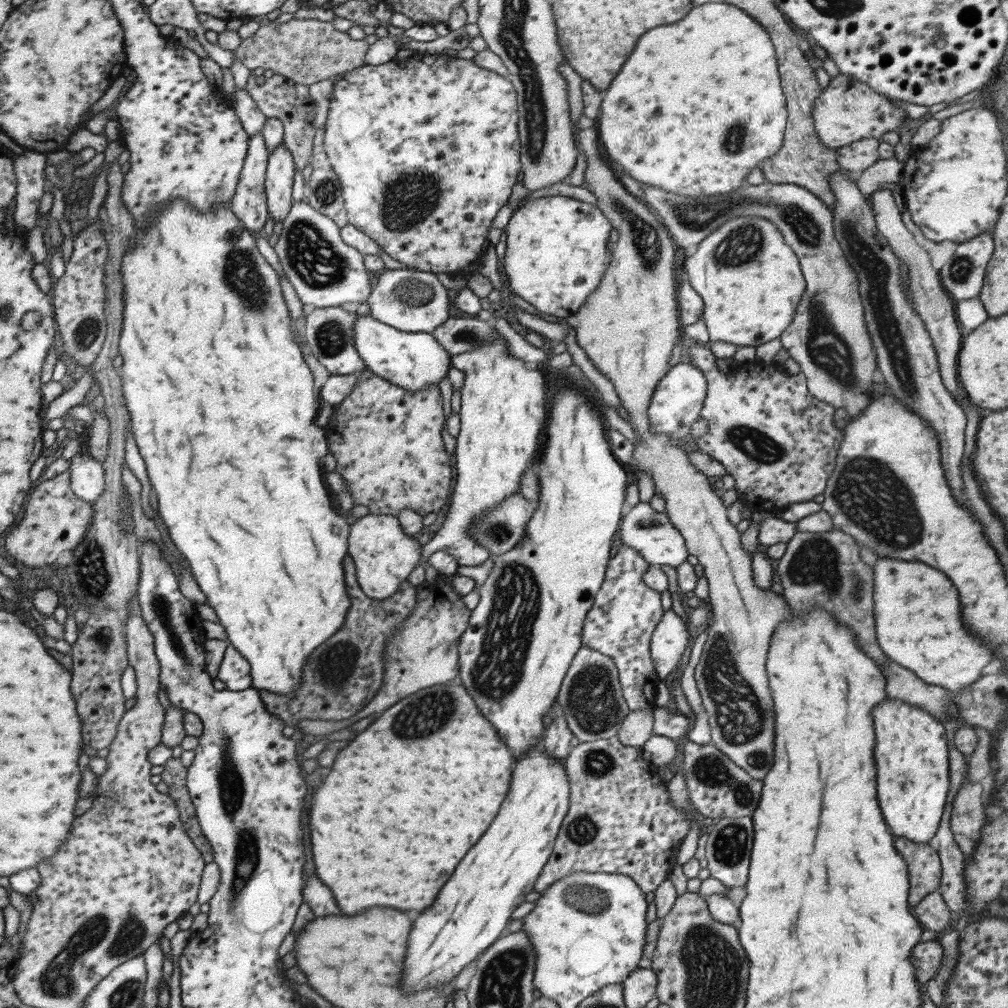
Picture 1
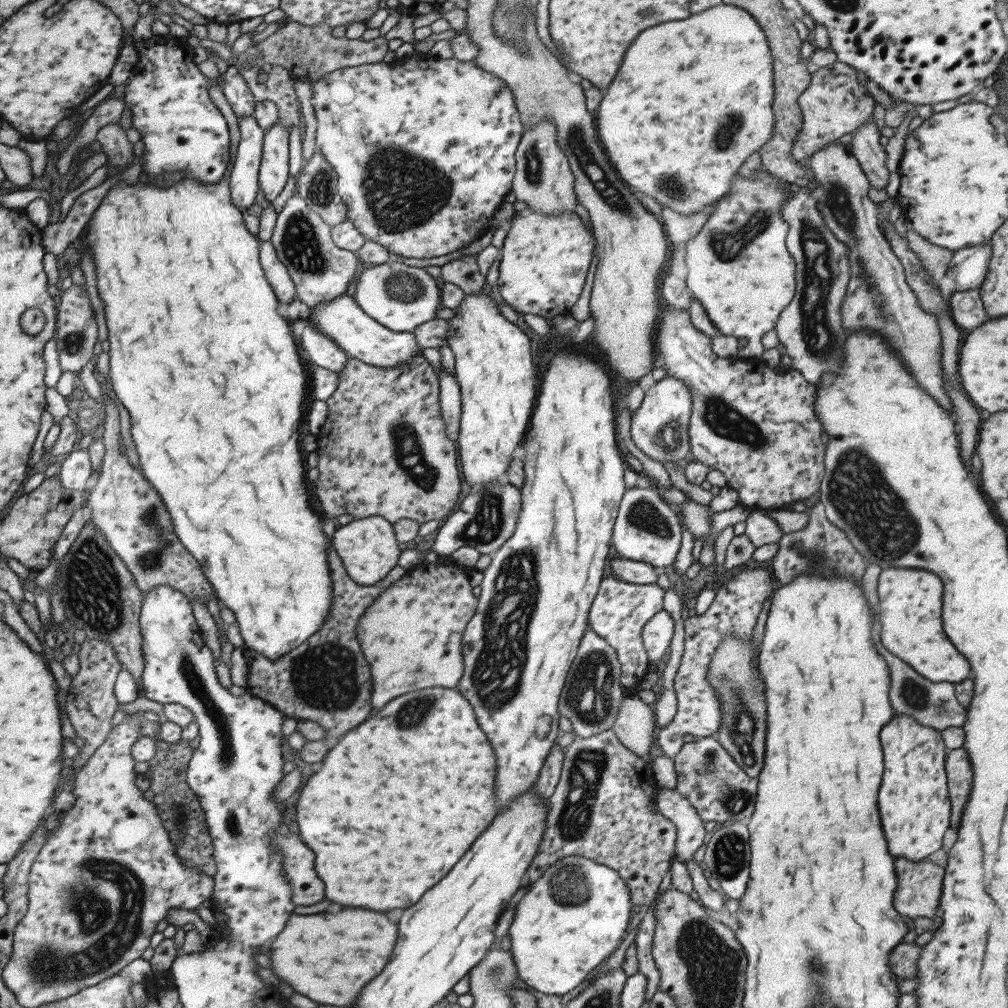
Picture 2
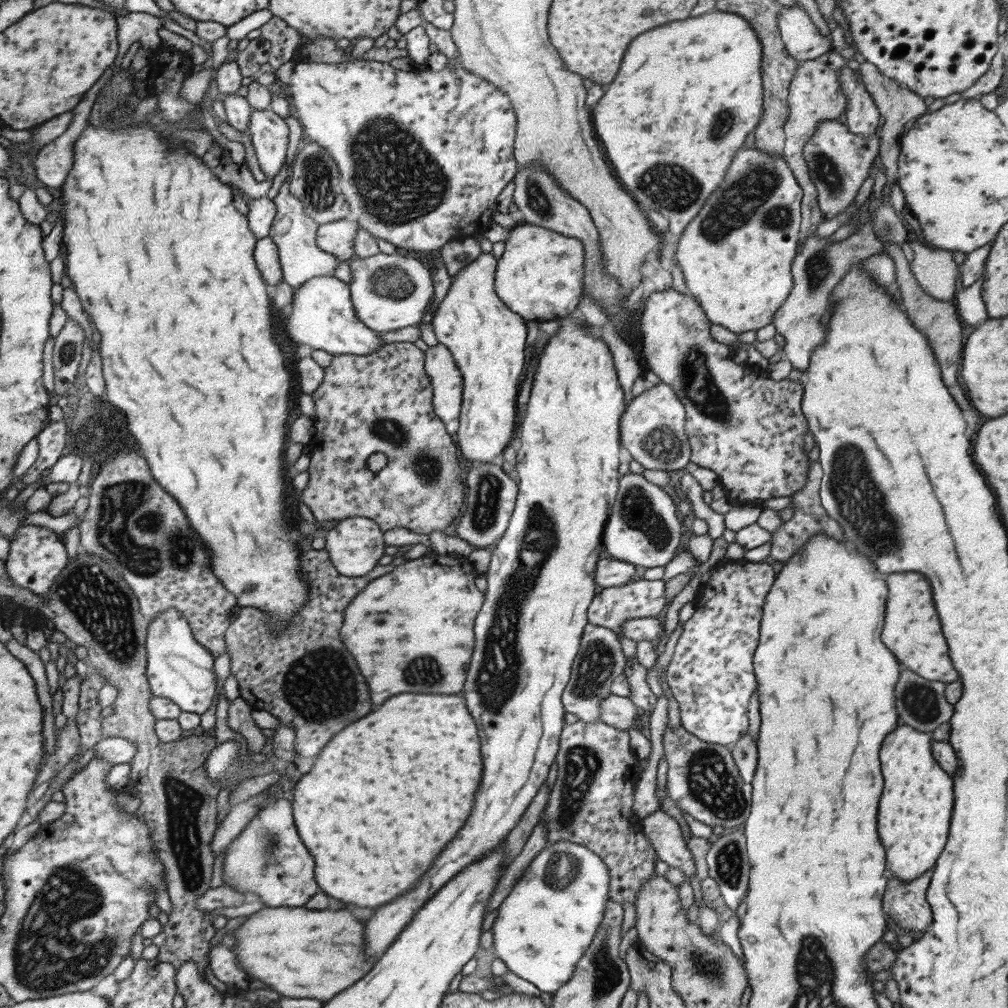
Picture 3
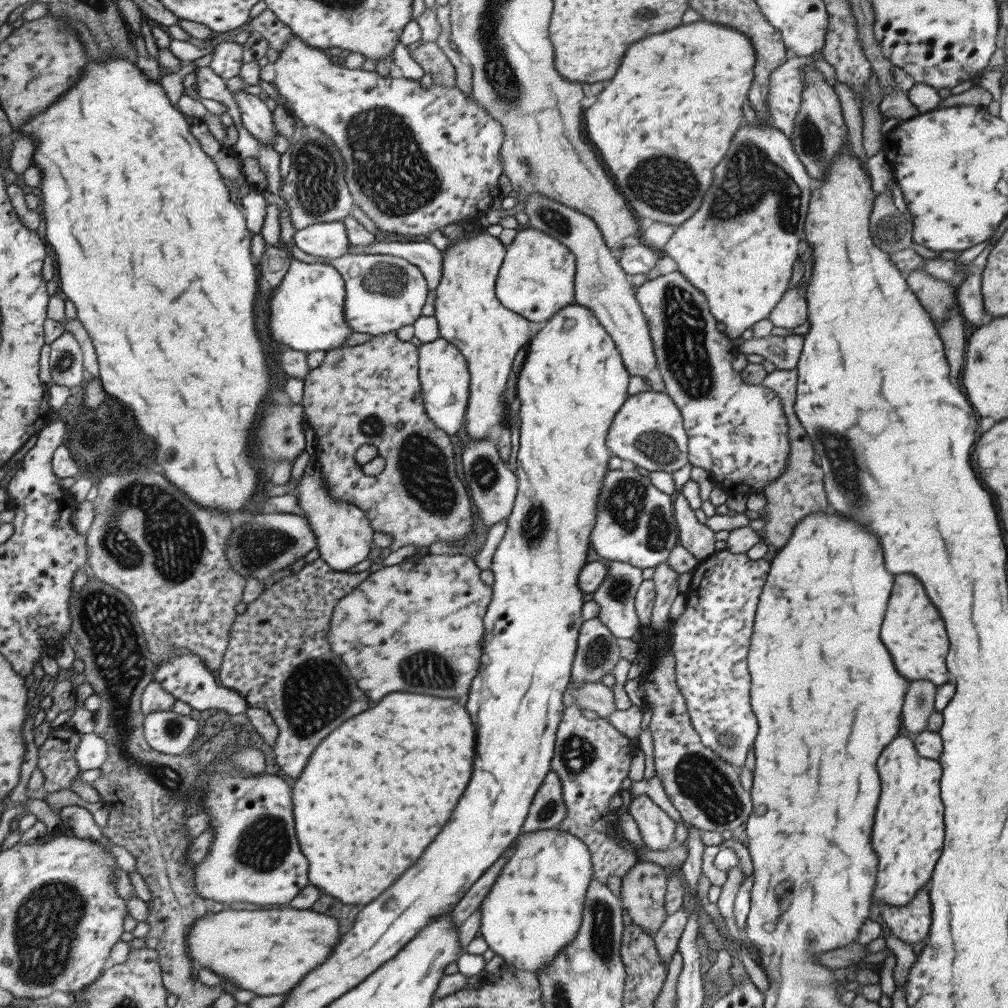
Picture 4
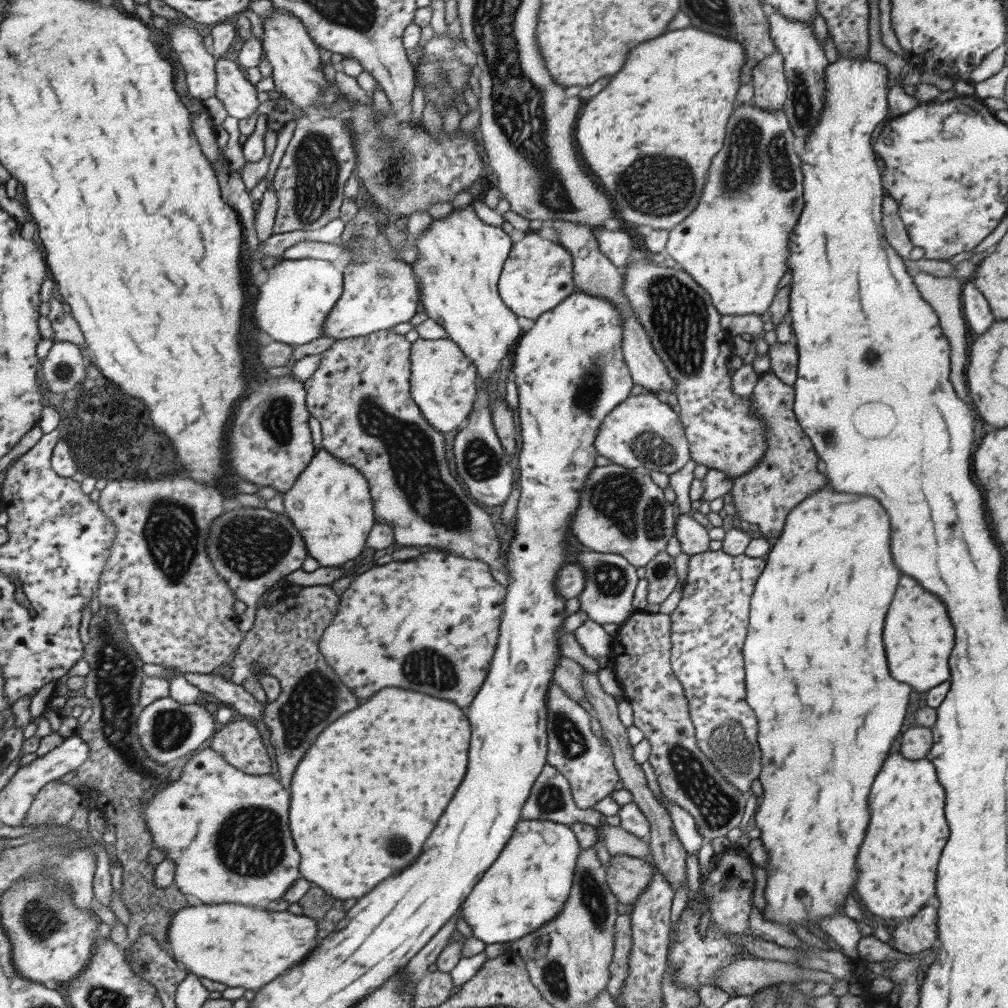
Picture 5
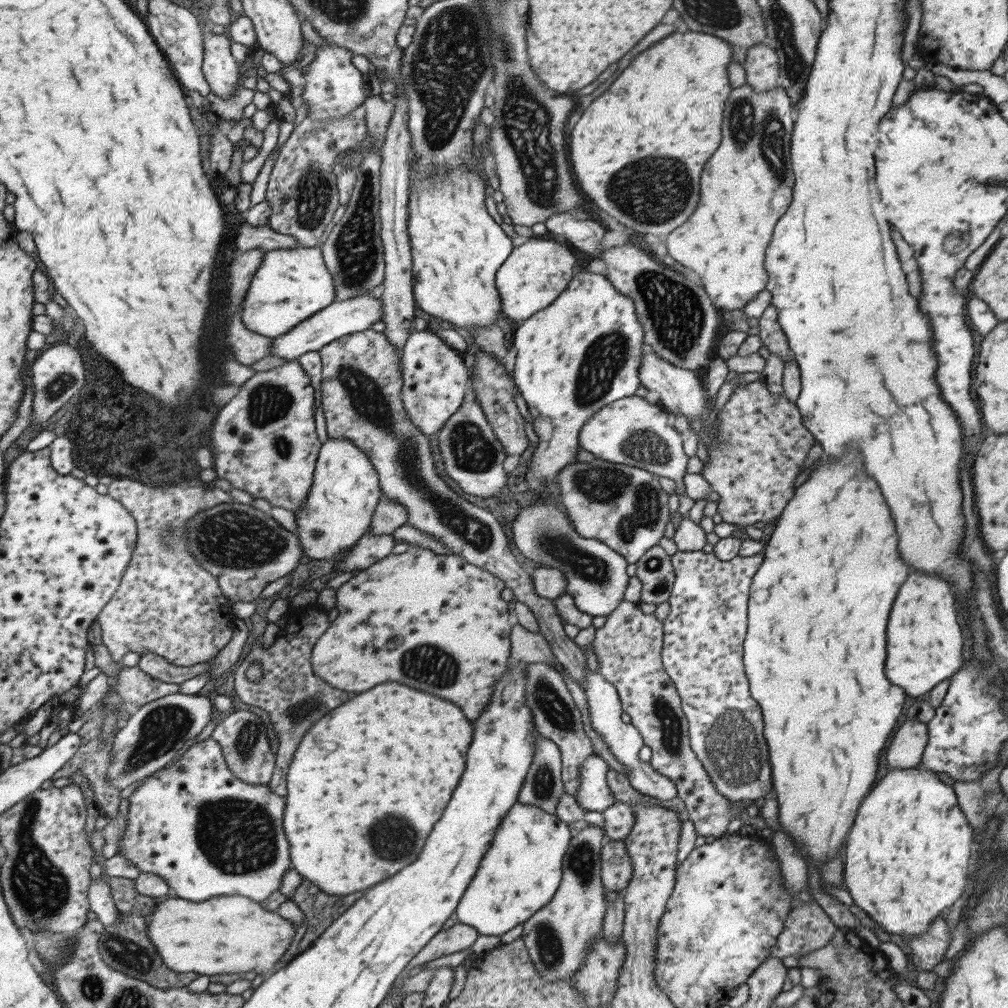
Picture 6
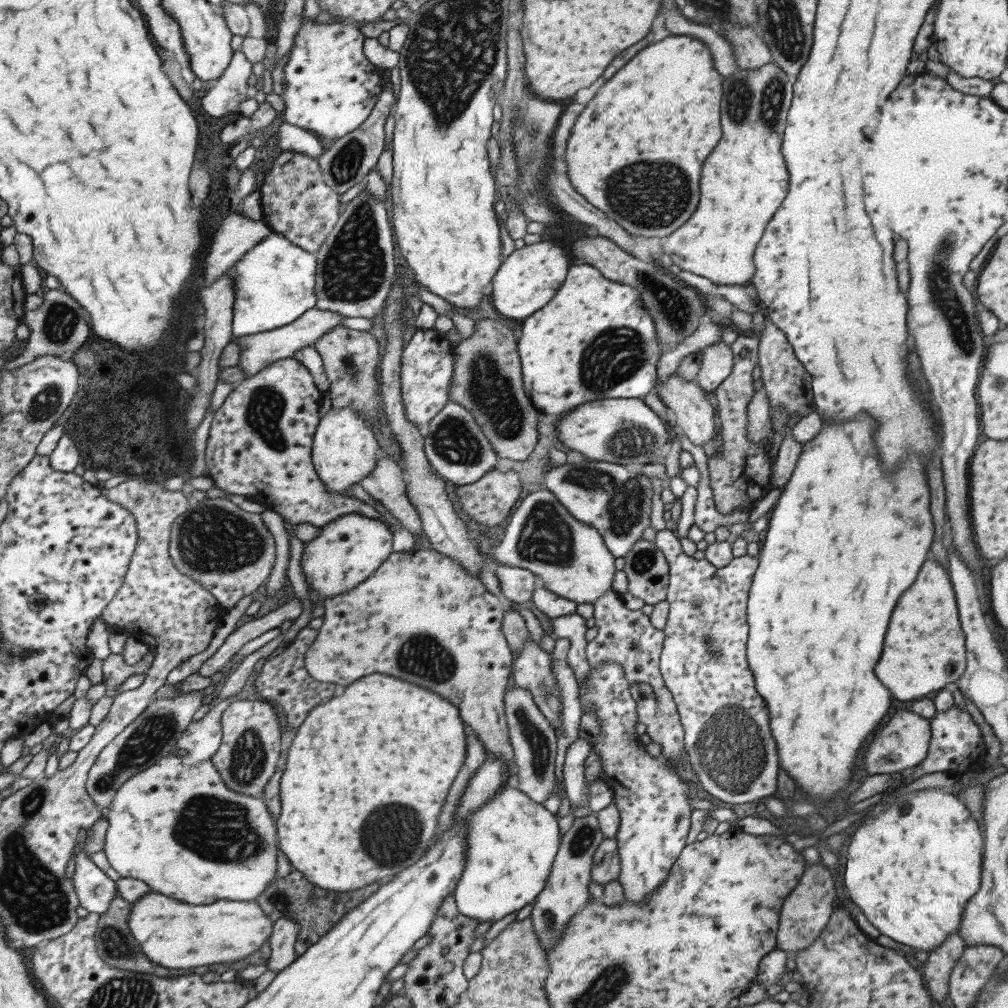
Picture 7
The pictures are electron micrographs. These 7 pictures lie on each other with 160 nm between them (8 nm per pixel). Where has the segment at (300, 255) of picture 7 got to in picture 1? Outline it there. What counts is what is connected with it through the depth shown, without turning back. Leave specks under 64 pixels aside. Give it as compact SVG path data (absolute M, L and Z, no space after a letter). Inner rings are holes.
M357 315L352 324L352 344L358 352L359 358L373 374L379 378L404 388L410 393L437 384L446 375L450 355L444 352L441 345L432 338L431 333L403 332L387 326L369 315Z

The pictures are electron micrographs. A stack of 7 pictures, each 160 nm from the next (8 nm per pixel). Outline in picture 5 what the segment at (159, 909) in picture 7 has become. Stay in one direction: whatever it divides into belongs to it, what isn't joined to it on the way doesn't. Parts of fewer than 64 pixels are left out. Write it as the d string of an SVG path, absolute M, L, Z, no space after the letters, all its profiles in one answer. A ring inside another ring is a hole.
M193 902L187 908L177 910L171 916L167 928L167 951L173 961L181 962L190 974L197 978L219 981L227 987L242 986L255 992L271 982L291 966L303 962L307 955L319 945L315 940L315 922L305 916L283 912L269 912L261 906L243 904L202 904Z

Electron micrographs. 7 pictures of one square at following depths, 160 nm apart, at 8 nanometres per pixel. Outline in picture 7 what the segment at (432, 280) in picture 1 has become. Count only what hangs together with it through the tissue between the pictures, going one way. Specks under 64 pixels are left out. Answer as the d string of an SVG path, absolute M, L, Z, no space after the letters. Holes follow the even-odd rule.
M313 307L306 310L301 316L285 326L257 334L231 338L230 342L234 341L239 347L239 360L236 366L241 368L244 379L254 376L254 374L257 374L268 364L281 360L282 358L289 358L300 348L312 346L315 339L321 337L322 334L325 334L330 328L340 326L339 320L342 318L344 318L344 316L339 316L336 312L317 310Z

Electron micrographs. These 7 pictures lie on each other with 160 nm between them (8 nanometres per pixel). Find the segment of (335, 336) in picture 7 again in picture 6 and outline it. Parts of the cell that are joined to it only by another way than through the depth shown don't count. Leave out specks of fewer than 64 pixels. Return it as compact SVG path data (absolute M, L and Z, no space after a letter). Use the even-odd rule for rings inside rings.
M369 328L336 338L322 346L318 350L318 355L322 364L320 402L327 437L349 440L367 456L367 460L377 471L379 492L405 507L408 514L405 523L437 539L449 549L451 554L463 558L464 562L478 566L503 581L504 587L512 590L514 598L523 602L532 612L538 624L538 632L549 643L557 662L582 689L584 670L587 668L581 649L564 633L563 624L552 601L534 593L530 576L521 569L515 556L509 551L507 538L495 516L491 516L487 509L469 503L460 497L458 492L452 492L441 477L435 473L428 436L423 435L409 421L409 417L403 410L400 399L402 374L399 369L401 350L389 344L382 332L375 332Z

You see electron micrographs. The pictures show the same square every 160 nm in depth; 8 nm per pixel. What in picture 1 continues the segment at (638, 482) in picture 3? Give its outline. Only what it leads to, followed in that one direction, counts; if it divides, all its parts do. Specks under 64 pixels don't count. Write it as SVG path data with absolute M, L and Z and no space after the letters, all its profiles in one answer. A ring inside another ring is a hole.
M638 501L620 518L617 535L622 544L632 548L649 566L679 567L689 555L681 533L671 524L664 512L655 512L649 503Z

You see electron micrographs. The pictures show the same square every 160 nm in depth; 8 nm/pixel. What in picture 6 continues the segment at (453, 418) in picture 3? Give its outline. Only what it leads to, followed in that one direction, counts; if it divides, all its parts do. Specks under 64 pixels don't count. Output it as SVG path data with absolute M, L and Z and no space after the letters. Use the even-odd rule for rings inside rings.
M429 330L412 331L402 346L400 373L402 385L400 399L409 421L423 433L432 435L451 418L462 403L469 386L466 356L447 346L435 333Z

